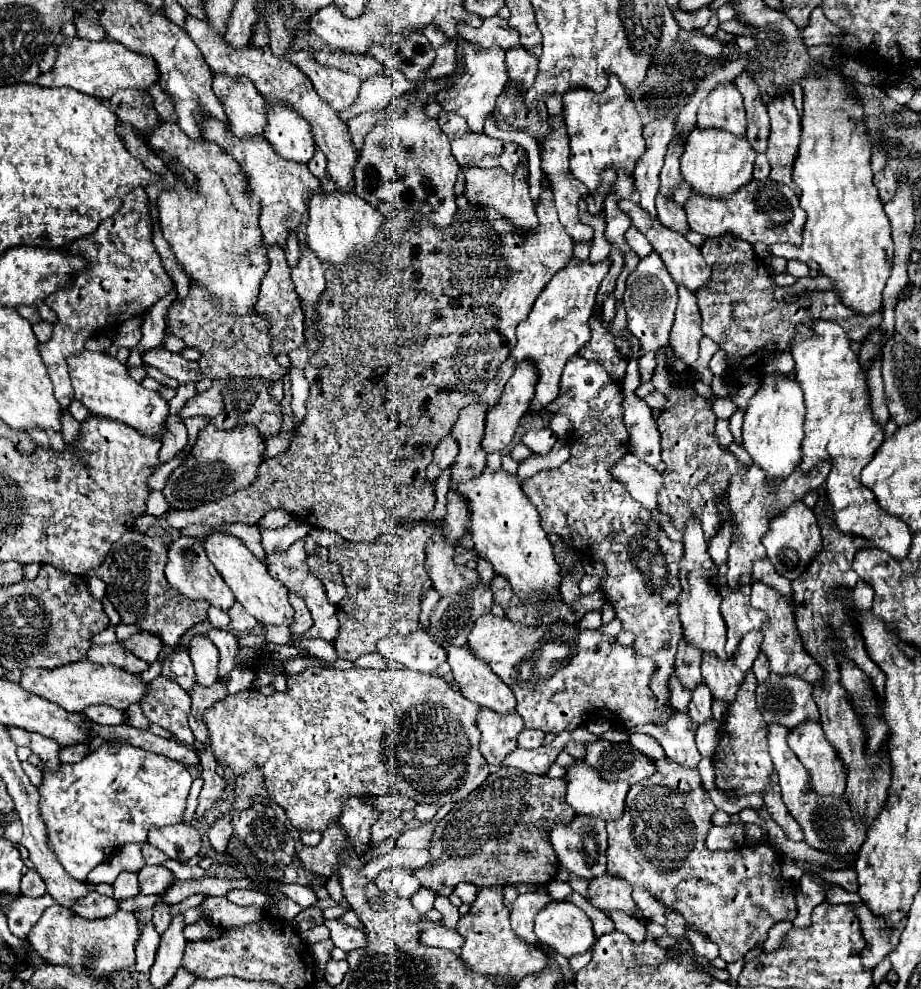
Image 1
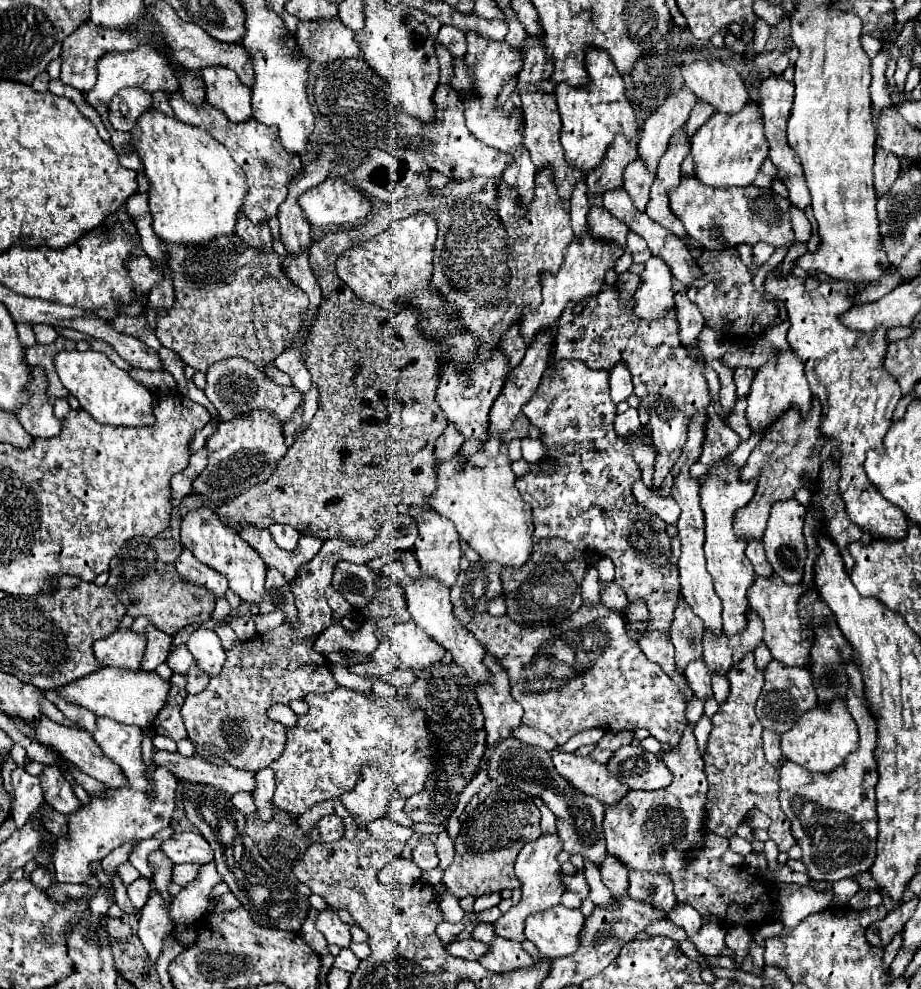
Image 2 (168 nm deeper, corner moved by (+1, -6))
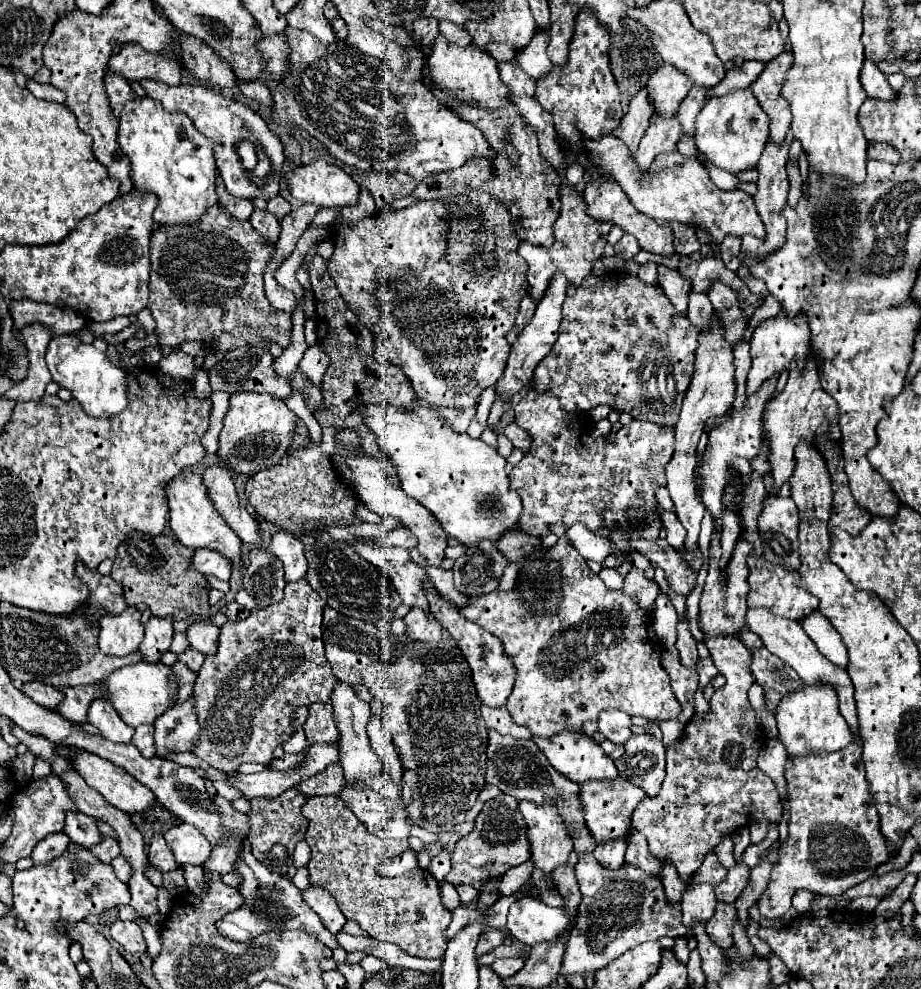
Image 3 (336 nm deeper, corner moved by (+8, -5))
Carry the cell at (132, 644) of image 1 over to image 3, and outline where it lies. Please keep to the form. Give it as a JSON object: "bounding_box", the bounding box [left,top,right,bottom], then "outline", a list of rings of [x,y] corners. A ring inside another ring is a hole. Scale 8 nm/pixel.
{"bounding_box":[140,616,172,662],"outline":[[[152,616],[146,624],[146,638],[140,646],[140,654],[144,656],[144,662],[158,662],[164,652],[168,652],[172,642],[172,618],[158,618]]]}

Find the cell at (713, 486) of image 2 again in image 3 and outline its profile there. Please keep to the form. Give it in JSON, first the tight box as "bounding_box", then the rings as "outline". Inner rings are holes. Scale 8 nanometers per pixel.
{"bounding_box":[700,374,779,566],"outline":[[[776,374],[764,382],[764,386],[760,388],[760,392],[752,394],[744,406],[740,410],[732,410],[730,408],[730,418],[726,418],[720,426],[714,426],[710,430],[710,436],[708,436],[708,448],[706,452],[702,454],[700,458],[700,484],[702,484],[702,502],[706,506],[706,510],[710,510],[710,514],[714,516],[714,520],[722,520],[722,526],[724,526],[724,534],[722,534],[722,566],[726,566],[728,558],[732,556],[734,552],[734,546],[736,546],[736,540],[740,536],[740,518],[734,514],[734,510],[726,510],[724,504],[722,504],[722,494],[724,494],[724,488],[728,486],[728,474],[730,474],[730,462],[732,458],[736,456],[742,456],[742,458],[752,458],[758,454],[758,448],[760,448],[760,442],[762,442],[762,416],[764,416],[764,410],[766,410],[766,404],[772,396],[772,392],[776,390],[776,379],[779,374]]]}

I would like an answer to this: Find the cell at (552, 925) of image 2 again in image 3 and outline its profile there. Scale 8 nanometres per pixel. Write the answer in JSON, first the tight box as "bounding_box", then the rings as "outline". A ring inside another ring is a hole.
{"bounding_box":[508,898,570,946],"outline":[[[522,898],[510,906],[508,932],[526,946],[552,942],[570,926],[570,918],[560,908],[550,908],[536,898]]]}

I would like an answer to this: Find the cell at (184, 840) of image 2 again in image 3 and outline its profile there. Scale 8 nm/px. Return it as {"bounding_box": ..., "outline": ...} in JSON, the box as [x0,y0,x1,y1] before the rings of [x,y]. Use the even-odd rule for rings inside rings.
{"bounding_box":[166,824,212,866],"outline":[[[180,824],[166,832],[166,842],[172,846],[178,864],[192,864],[204,866],[210,858],[212,844],[208,838],[192,824]]]}

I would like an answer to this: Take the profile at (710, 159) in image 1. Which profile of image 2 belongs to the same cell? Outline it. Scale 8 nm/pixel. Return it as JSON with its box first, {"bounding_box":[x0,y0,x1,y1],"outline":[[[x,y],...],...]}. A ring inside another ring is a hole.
{"bounding_box":[691,101,767,189],"outline":[[[749,101],[739,115],[711,115],[711,119],[691,137],[691,157],[695,161],[695,179],[699,179],[703,185],[715,189],[751,185],[767,159],[761,111],[755,111]]]}

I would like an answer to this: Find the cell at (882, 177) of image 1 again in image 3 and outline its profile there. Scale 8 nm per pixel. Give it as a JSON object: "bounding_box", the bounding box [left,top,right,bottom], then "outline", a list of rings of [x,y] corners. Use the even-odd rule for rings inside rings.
{"bounding_box":[868,142,900,162],"outline":[[[870,142],[868,144],[868,158],[874,158],[874,160],[884,160],[884,162],[900,162],[900,154],[894,146],[886,144],[886,142]]]}

